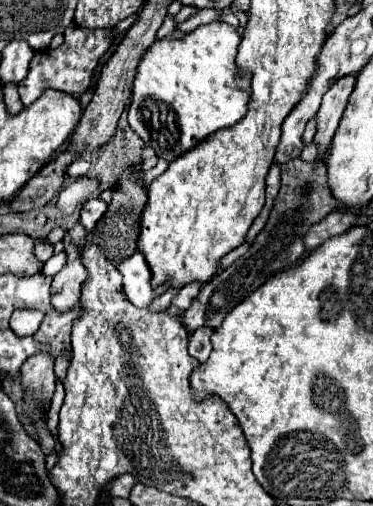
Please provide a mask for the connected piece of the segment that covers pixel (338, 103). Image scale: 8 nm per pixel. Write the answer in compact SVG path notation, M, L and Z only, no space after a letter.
M344 76L340 80L334 82L334 86L324 94L322 98L322 106L316 114L316 134L314 134L314 144L318 146L320 156L316 160L322 160L326 150L330 148L332 136L338 128L338 122L346 110L348 98L354 90L356 78L354 76Z

